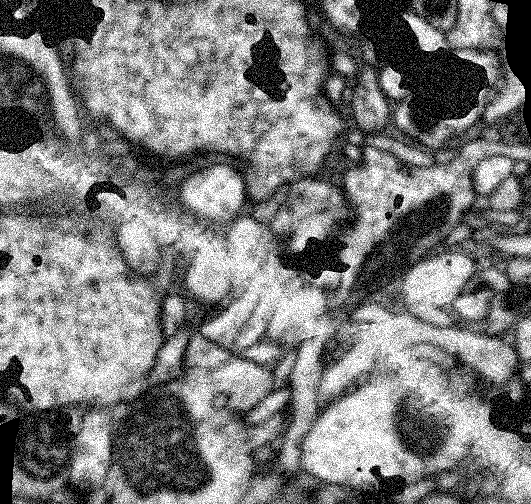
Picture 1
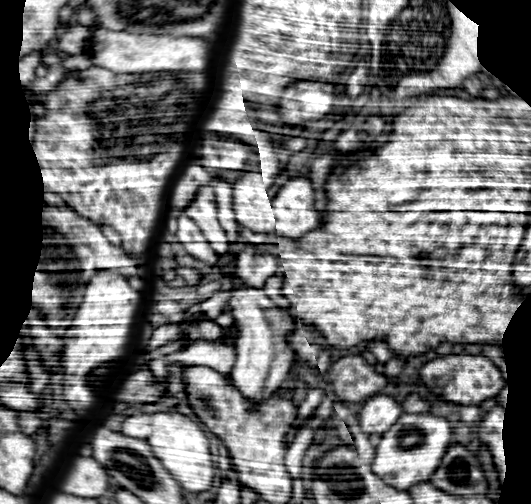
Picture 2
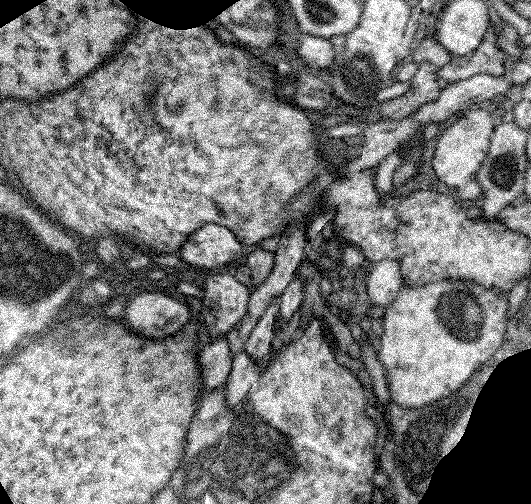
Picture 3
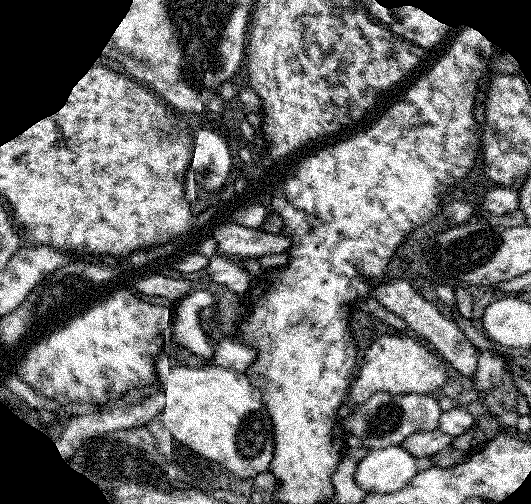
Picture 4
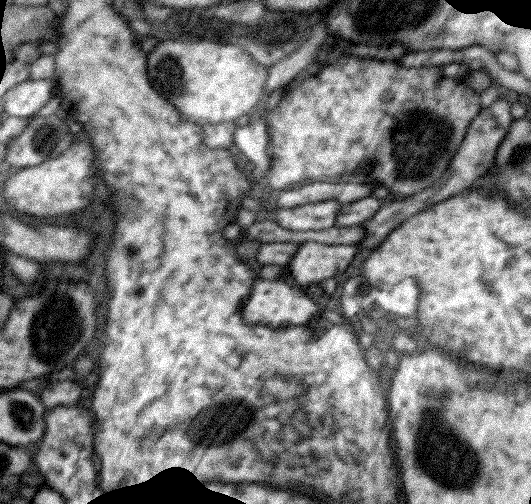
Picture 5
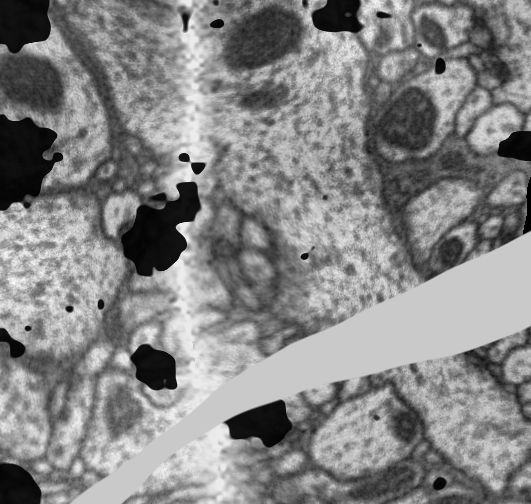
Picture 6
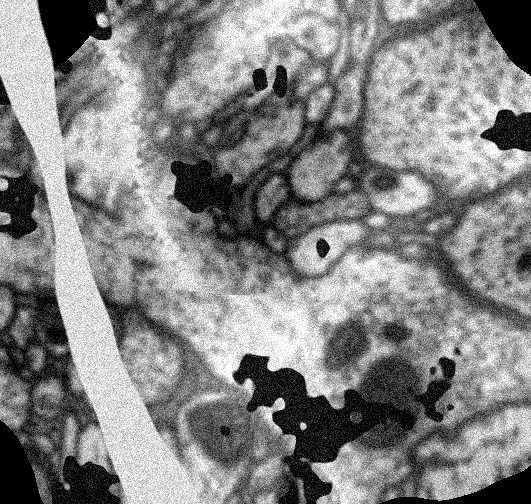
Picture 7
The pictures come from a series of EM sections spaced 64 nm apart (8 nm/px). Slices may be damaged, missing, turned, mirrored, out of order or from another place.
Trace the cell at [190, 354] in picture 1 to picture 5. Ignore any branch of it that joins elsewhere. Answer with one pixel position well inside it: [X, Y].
[351, 214]

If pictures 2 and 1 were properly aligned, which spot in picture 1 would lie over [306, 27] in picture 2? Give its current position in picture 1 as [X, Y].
[76, 266]

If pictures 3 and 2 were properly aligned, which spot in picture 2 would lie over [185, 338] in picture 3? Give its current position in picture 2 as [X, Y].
[266, 96]

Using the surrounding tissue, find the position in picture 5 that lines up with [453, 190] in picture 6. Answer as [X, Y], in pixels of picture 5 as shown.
[29, 208]

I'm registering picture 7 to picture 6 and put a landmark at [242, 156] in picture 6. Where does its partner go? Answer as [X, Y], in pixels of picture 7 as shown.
[275, 285]

